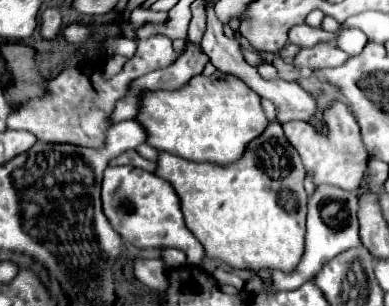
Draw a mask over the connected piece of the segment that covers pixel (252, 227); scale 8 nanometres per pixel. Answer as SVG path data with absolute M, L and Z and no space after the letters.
M269 122L267 130L247 146L247 150L237 162L231 164L191 162L167 152L159 152L155 174L167 180L177 192L185 224L205 248L205 256L219 258L233 268L251 268L251 270L259 268L293 270L295 264L299 262L305 246L305 214L307 214L307 194L303 188L305 168L301 164L299 154L285 138L285 134L283 134L283 154L281 154L281 126L277 122Z

